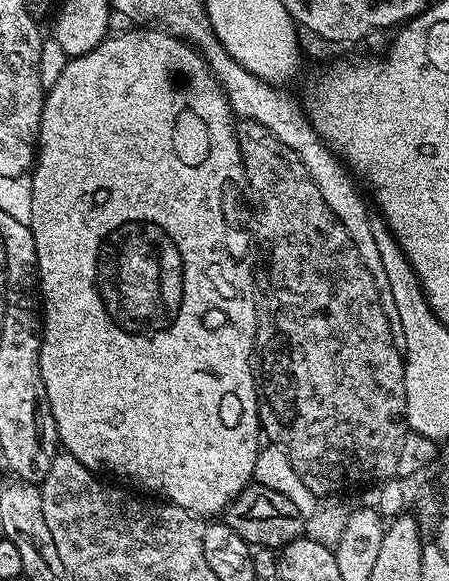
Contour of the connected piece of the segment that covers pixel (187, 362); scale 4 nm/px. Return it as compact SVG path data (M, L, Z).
M131 27L128 33L119 33L116 37L107 35L99 45L93 47L87 54L80 57L72 57L67 66L57 75L57 79L46 90L43 98L43 112L39 115L39 128L37 130L37 156L30 170L31 190L33 191L33 215L31 216L30 231L35 244L37 255L37 289L41 294L41 340L39 343L39 374L43 380L43 386L47 392L47 402L53 411L55 426L59 432L60 446L73 459L81 462L86 469L100 471L104 469L107 473L116 473L119 477L128 477L135 485L144 489L147 495L154 495L177 507L185 507L185 511L196 515L203 513L222 514L227 506L234 500L244 485L252 484L255 475L255 464L257 455L261 448L261 426L259 423L259 395L257 392L257 377L247 365L248 345L251 345L252 311L246 306L246 301L235 290L232 278L223 274L223 253L219 248L223 245L223 236L228 236L229 221L223 218L223 188L228 188L229 182L234 178L237 171L237 155L239 144L235 138L235 125L231 105L227 101L227 95L219 82L215 80L211 69L207 66L203 56L198 49L192 47L188 42L172 37L170 33L159 27Z

